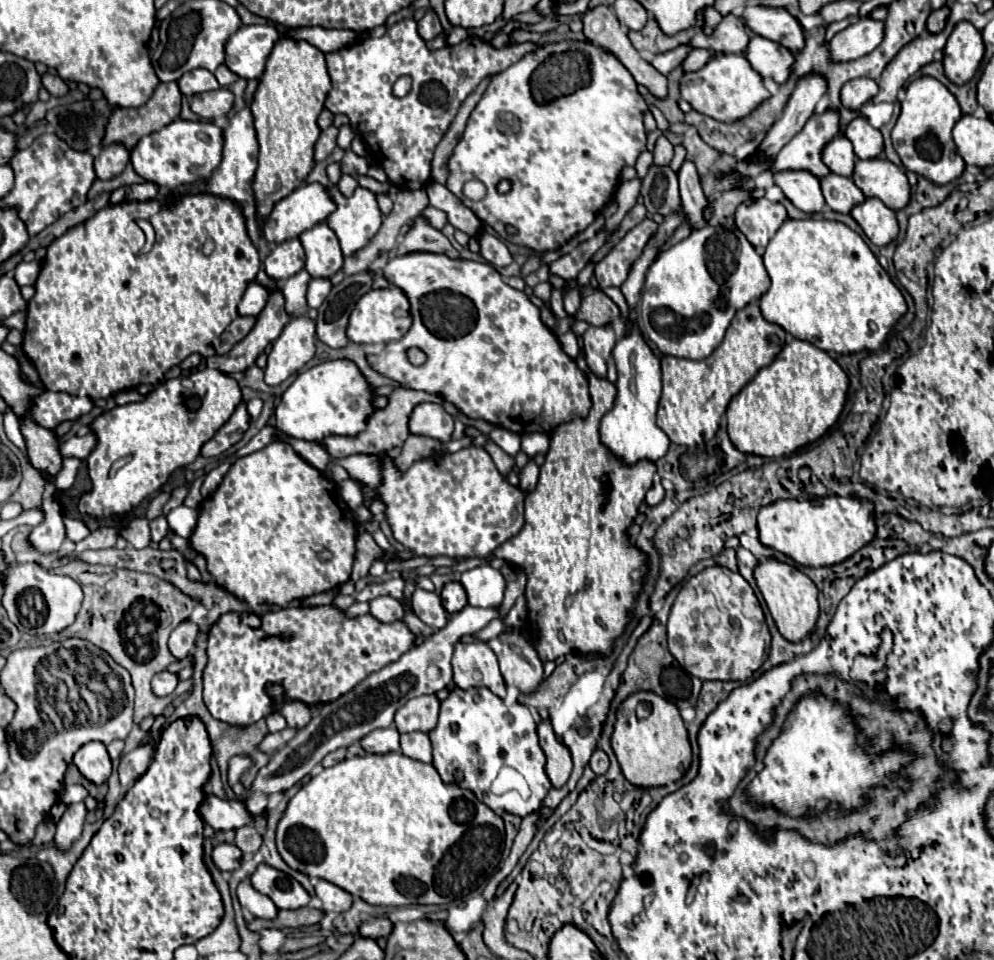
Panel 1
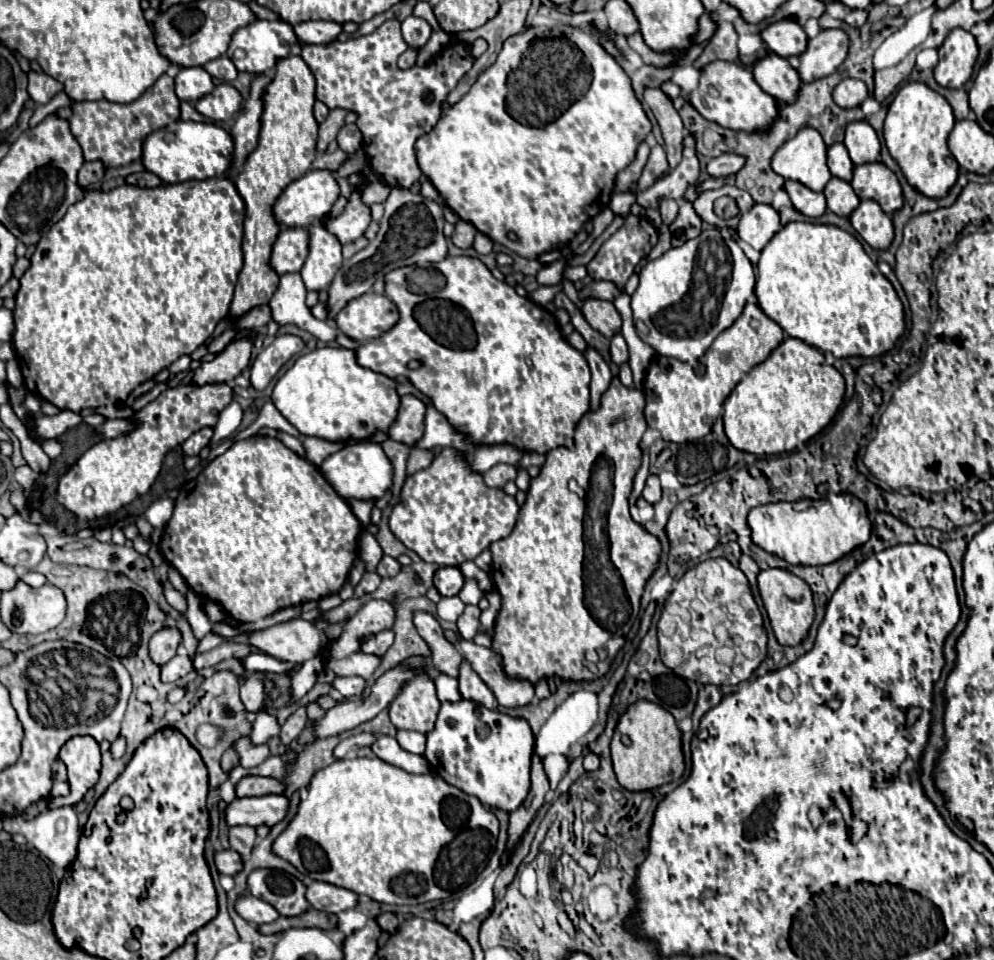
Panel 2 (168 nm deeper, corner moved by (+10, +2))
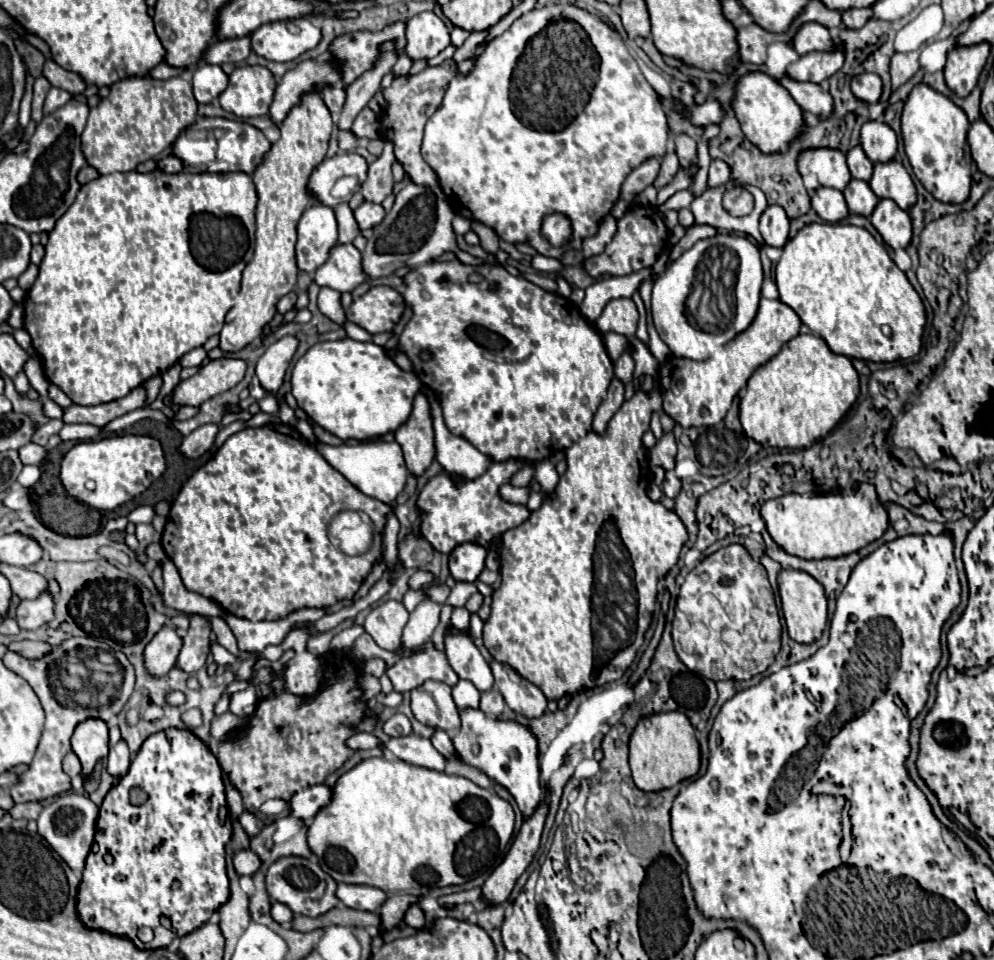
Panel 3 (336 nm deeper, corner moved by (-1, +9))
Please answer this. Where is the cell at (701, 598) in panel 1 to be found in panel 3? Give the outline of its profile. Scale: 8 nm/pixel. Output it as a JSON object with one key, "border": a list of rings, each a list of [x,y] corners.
{"border":[[[742,544],[706,556],[680,588],[672,620],[678,658],[696,674],[720,680],[750,680],[762,674],[780,650],[780,618],[764,566]]]}

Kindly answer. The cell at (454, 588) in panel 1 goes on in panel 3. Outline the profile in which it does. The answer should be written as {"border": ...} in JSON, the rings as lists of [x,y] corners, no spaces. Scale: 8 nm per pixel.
{"border":[[[460,544],[450,554],[450,572],[458,582],[476,582],[478,574],[484,570],[486,548],[480,544]]]}

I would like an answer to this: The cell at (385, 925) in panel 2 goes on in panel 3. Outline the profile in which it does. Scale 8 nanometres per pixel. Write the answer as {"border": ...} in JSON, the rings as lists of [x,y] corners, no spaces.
{"border":[[[412,906],[412,908],[408,908],[408,912],[406,912],[406,916],[404,916],[404,922],[408,924],[408,926],[412,926],[412,928],[424,928],[424,912],[420,910],[420,906]]]}

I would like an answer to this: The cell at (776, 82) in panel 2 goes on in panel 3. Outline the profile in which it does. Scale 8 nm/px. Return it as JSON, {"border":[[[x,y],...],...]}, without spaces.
{"border":[[[784,76],[780,80],[780,84],[792,94],[792,98],[798,102],[798,106],[804,112],[810,112],[814,116],[818,116],[820,120],[830,118],[832,110],[834,110],[834,100],[830,96],[828,90],[824,90],[820,84],[812,84],[812,82],[796,82],[788,76]]]}

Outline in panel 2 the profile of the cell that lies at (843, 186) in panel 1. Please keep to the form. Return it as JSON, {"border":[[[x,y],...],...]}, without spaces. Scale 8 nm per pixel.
{"border":[[[837,177],[829,179],[829,183],[823,189],[823,195],[827,199],[827,207],[841,217],[847,217],[859,205],[859,197],[855,195],[853,187]]]}

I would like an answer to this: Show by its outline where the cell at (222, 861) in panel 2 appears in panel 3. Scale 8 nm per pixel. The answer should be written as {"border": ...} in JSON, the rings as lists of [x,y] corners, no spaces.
{"border":[[[240,850],[240,852],[236,852],[236,856],[234,856],[234,868],[236,868],[236,872],[242,876],[242,874],[246,874],[246,876],[252,876],[258,868],[260,868],[260,858],[252,852],[252,850]]]}

